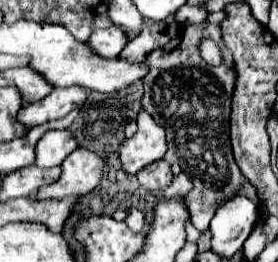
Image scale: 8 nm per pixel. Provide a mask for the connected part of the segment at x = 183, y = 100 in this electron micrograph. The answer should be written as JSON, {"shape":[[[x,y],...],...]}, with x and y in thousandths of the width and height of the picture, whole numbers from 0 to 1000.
{"shape":[[[687,95],[658,126],[615,149],[594,179],[550,195],[514,233],[536,271],[514,309],[507,408],[601,500],[608,576],[601,622],[644,622],[658,660],[687,683],[694,721],[658,744],[694,859],[716,882],[752,866],[752,844],[781,790],[802,782],[802,744],[881,744],[932,767],[917,714],[860,660],[831,584],[824,538],[824,439],[831,370],[845,340],[845,248],[824,195],[802,195],[809,233],[795,256],[752,256],[716,210],[716,156],[759,141],[795,156],[788,95]]]}

